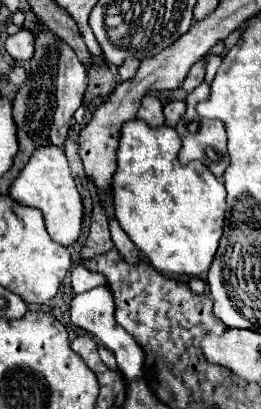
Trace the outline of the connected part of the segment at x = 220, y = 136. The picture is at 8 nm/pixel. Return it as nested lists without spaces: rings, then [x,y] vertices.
[[[202,82],[196,90],[192,90],[186,98],[186,114],[184,118],[174,126],[178,136],[182,138],[182,150],[180,150],[180,162],[182,164],[188,164],[192,160],[200,160],[202,164],[206,164],[206,168],[218,178],[222,180],[222,174],[228,166],[228,152],[226,152],[226,130],[224,130],[224,124],[218,122],[218,120],[206,120],[202,116],[198,116],[198,112],[194,110],[194,106],[202,100],[208,100],[210,98],[210,86],[206,82]]]

